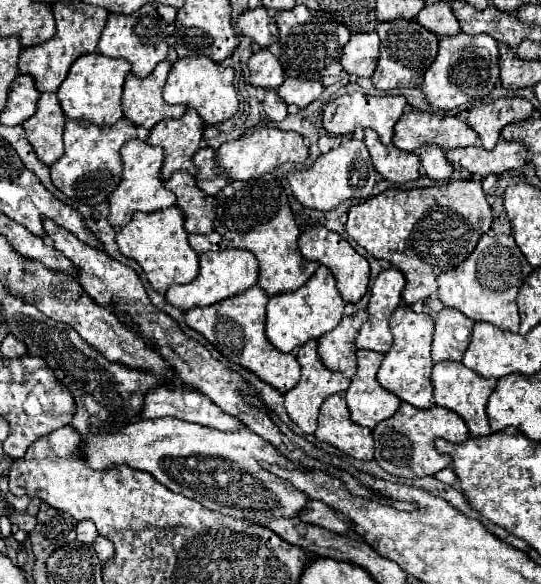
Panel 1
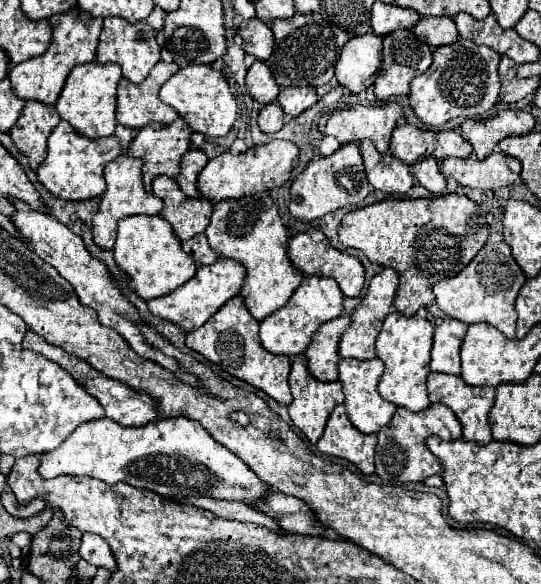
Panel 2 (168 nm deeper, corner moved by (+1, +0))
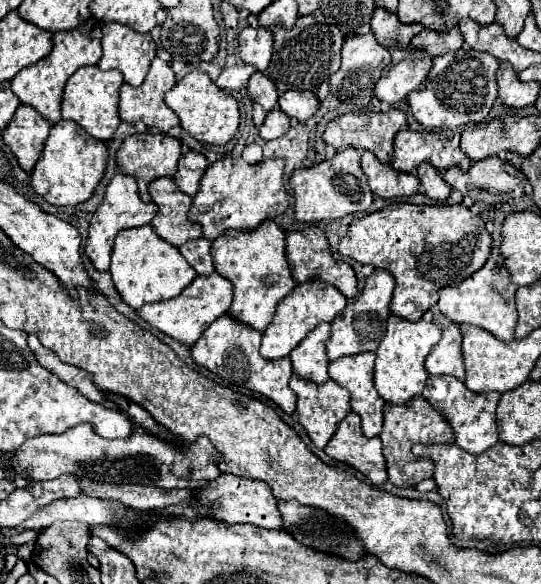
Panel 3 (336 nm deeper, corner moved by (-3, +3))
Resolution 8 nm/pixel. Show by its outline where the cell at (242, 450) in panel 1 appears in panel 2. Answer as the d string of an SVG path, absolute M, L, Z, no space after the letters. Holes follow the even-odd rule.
M110 418L80 424L56 450L42 454L38 474L46 480L64 474L90 476L106 484L126 482L160 496L210 494L212 498L238 500L246 504L270 492L270 486L264 486L264 482L260 482L260 478L256 478L240 458L214 442L198 422L186 418L166 418L138 428L120 426Z

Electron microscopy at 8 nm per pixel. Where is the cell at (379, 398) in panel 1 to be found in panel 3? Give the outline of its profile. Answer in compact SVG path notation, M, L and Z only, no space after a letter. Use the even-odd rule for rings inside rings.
M358 353L358 355L350 355L350 357L340 357L340 359L332 361L330 367L328 367L330 379L336 381L340 387L350 391L350 407L352 407L354 413L360 415L362 431L364 431L366 437L380 435L382 425L384 425L384 405L386 405L386 401L380 399L380 395L374 387L374 361L376 361L374 353Z

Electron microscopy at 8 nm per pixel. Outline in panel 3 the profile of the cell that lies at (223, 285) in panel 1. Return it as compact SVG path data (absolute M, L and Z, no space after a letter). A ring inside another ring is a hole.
M216 271L212 275L198 275L182 293L180 297L168 299L168 301L158 301L158 303L150 303L140 307L140 317L144 321L148 321L152 327L164 331L166 335L182 341L184 345L192 347L196 343L196 339L204 333L204 329L218 319L222 313L228 311L232 303L232 283L228 283L228 279L224 279L222 275L216 275Z

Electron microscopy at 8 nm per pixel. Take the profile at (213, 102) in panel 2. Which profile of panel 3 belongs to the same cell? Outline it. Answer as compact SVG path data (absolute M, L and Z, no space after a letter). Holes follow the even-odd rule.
M196 69L196 71L190 71L184 79L180 79L166 93L166 105L178 115L182 129L202 143L226 145L238 131L238 121L240 121L238 101L226 91L222 91L204 71Z

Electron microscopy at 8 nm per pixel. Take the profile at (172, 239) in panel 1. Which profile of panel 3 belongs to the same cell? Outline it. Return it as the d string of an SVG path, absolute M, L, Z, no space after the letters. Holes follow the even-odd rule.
M152 225L130 227L116 235L110 273L120 297L134 309L180 295L182 289L196 277L196 271L192 271L192 265L184 259L184 255L180 255L180 249L158 237Z

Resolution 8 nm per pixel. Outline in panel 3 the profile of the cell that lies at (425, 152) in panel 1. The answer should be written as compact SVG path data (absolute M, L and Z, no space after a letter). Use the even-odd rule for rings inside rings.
M422 163L418 167L418 179L422 183L422 189L424 193L436 201L436 203L442 203L448 195L450 195L450 187L448 183L444 183L442 175L436 171L436 167L428 167L428 163Z

